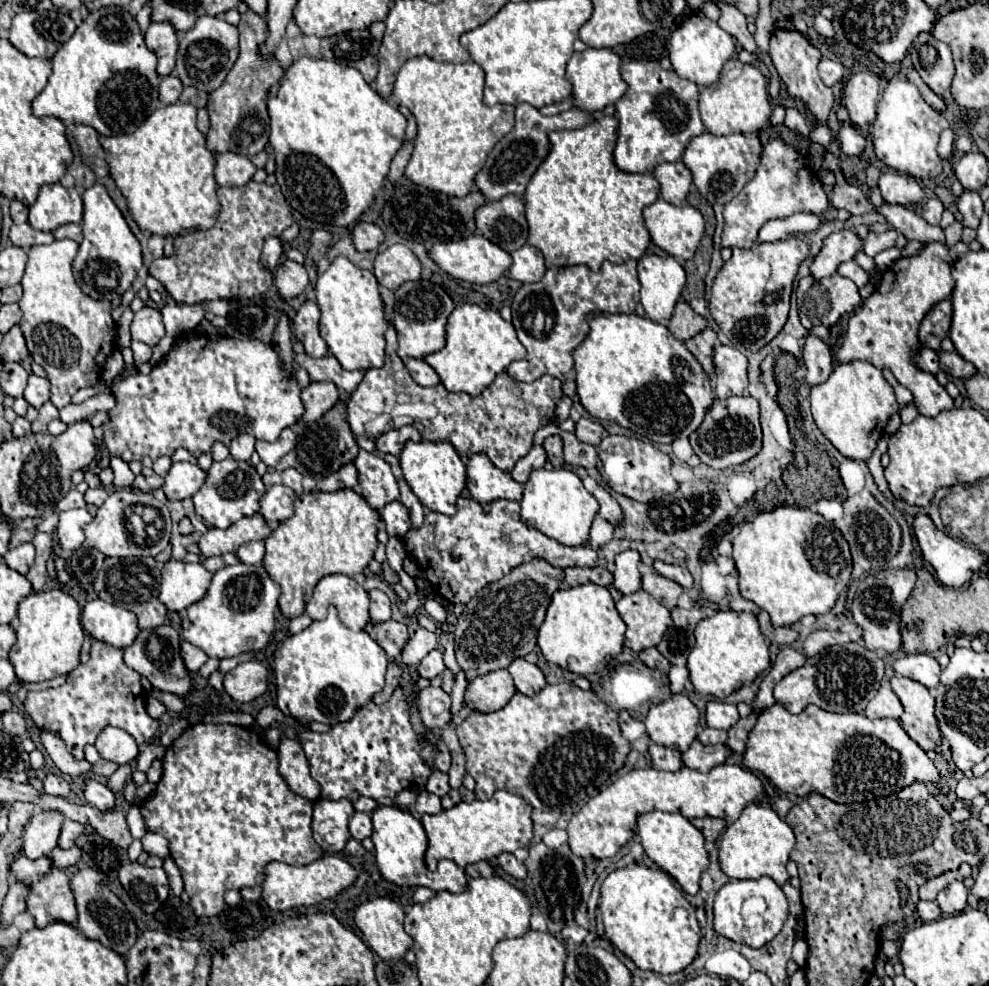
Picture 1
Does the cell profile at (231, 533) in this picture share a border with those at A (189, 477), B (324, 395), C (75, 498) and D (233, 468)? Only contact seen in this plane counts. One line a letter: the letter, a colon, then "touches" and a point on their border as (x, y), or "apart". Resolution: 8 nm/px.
A: apart
B: apart
C: apart
D: touches (235, 522)

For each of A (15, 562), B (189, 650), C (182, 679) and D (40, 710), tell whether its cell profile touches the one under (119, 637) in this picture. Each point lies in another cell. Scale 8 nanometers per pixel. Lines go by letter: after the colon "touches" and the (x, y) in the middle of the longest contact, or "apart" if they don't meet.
A: apart
B: apart
C: touches (133, 640)
D: touches (107, 643)

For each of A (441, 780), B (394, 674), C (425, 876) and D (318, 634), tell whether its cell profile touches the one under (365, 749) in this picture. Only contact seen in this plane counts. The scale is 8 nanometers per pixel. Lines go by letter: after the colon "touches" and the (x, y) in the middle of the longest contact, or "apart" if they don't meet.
A: touches (428, 777)
B: touches (387, 700)
C: touches (386, 805)
D: touches (353, 714)

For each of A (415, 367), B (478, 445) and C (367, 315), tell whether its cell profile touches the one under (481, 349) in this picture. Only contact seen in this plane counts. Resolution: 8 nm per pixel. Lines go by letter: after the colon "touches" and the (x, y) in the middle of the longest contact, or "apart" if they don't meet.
A: touches (433, 369)
B: touches (469, 393)
C: apart

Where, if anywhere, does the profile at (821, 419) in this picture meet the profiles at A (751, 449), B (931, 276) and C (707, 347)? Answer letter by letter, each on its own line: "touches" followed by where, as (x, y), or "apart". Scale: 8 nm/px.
A: apart
B: touches (863, 360)
C: apart

